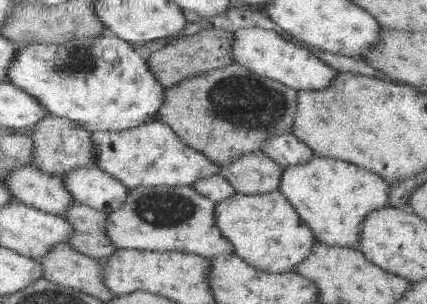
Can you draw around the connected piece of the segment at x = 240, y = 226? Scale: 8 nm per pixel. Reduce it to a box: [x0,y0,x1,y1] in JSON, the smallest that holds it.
[215,191,318,273]

